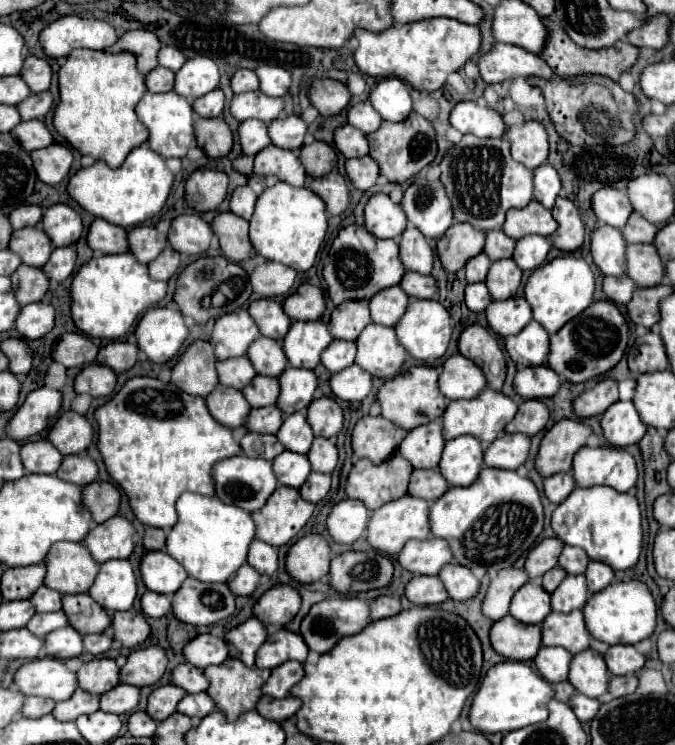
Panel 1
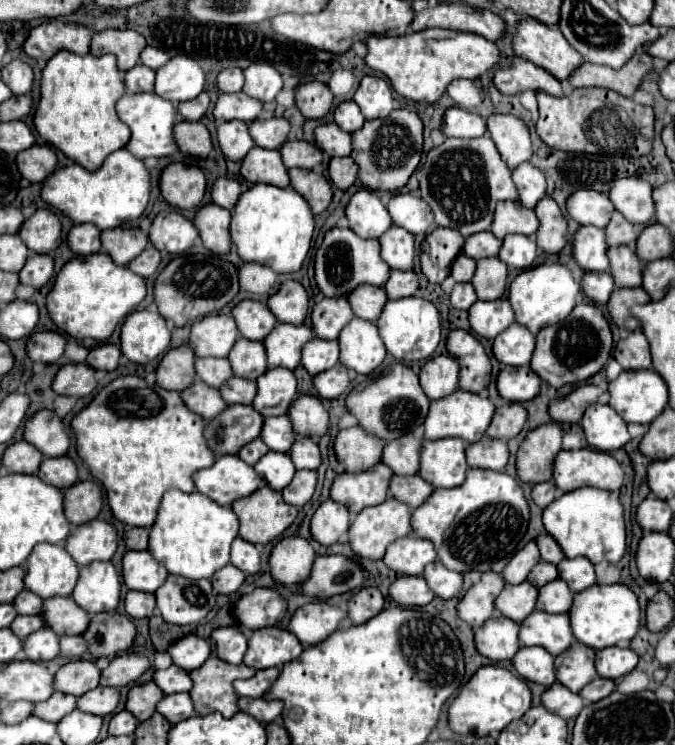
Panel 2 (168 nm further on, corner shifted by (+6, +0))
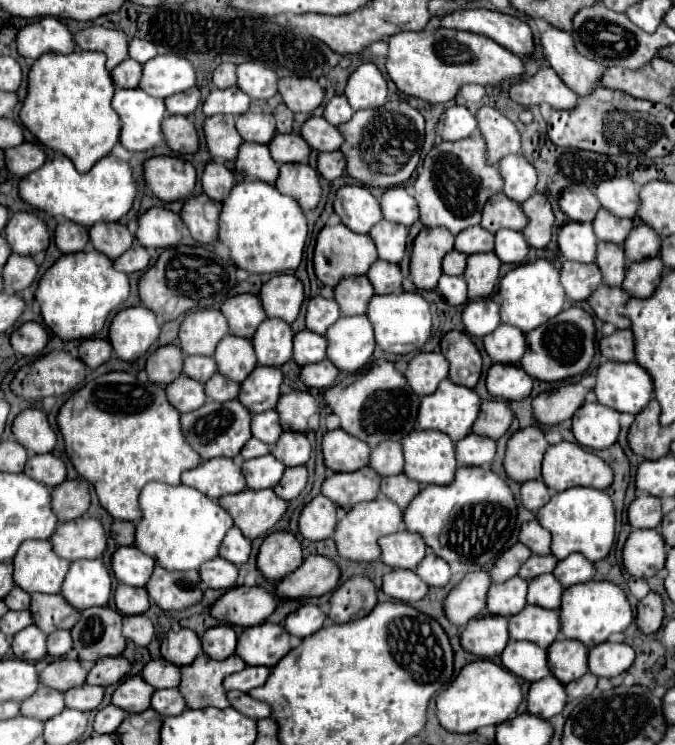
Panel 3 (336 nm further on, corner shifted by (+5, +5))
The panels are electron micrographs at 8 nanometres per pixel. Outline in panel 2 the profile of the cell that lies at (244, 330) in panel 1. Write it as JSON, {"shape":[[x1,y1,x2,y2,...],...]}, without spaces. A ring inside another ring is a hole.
{"shape":[[206,315,192,323,190,347,198,357,226,357,238,335,232,315]]}

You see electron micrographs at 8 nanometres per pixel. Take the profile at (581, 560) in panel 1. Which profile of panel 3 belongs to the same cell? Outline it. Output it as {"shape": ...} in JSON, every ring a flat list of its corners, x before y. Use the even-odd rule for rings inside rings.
{"shape":[[537,520,521,526,519,542,529,546,533,550,533,554,541,554,541,556,551,554,551,534]]}

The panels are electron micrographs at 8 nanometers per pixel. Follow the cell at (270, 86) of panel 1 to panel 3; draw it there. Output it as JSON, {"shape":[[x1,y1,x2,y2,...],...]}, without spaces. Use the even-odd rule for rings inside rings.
{"shape":[[257,62,237,66,237,86,255,100,269,100,277,94,277,74]]}

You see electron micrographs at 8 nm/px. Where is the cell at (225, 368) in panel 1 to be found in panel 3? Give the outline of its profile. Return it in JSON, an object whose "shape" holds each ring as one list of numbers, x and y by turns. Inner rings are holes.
{"shape":[[187,356,183,362,183,374,199,382,207,382,215,372,217,364,211,356]]}

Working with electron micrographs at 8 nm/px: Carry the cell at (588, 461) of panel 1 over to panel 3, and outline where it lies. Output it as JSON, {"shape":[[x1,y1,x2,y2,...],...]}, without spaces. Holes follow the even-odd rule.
{"shape":[[559,442,555,446,549,446,545,452,543,482,547,484,549,490,553,488,555,492,563,492,571,486,591,486,597,490,605,490,613,482,613,470,605,460,601,460,593,452,587,452,583,446,579,446,575,442]]}

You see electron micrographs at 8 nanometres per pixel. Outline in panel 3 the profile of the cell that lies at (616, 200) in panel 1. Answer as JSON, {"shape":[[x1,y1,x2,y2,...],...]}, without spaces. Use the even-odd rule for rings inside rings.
{"shape":[[573,184,573,186,561,192,559,206,569,220,591,222,595,218,595,212,599,212,601,204,587,186,583,184],[573,186,579,186,579,188,573,188]]}

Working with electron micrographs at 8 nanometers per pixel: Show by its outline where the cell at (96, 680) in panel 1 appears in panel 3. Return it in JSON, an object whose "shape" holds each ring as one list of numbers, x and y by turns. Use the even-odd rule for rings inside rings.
{"shape":[[55,660,51,662,41,674,39,674,39,682,43,686,67,692,75,686,85,684,87,678,87,670,79,664,79,660]]}

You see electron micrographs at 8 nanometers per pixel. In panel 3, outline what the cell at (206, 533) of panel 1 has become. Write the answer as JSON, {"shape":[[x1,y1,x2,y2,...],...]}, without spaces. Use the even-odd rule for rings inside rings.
{"shape":[[151,482,141,490,139,496,139,506,143,512,143,520,137,524,137,534,135,534,135,546,149,554,153,560,157,560,159,566,167,570,199,570,203,562,213,560,219,556,219,548,223,542,223,536,229,532,233,526,233,520,229,512,209,496,201,494,199,490,179,484,179,486,169,486,163,482]]}

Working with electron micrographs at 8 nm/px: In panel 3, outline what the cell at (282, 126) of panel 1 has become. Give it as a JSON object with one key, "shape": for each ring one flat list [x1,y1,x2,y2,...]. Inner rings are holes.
{"shape":[[245,112,245,116,237,118,237,130,247,142,269,144,277,134,277,120,273,114,265,112]]}

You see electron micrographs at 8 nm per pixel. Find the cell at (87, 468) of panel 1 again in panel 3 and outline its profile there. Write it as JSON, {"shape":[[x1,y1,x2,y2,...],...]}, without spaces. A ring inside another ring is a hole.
{"shape":[[35,454,25,466,25,474,49,488,55,488,65,482,67,468,65,462,53,454]]}

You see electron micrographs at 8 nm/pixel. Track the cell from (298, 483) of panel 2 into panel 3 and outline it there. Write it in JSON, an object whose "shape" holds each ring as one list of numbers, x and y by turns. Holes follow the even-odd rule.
{"shape":[[305,466,287,468,285,474,283,474,283,478,281,478,281,482,273,490,275,490,275,494,279,498,283,498,283,500,289,502,289,500,297,498,305,490,307,478,309,478,309,474,307,474,307,468]]}

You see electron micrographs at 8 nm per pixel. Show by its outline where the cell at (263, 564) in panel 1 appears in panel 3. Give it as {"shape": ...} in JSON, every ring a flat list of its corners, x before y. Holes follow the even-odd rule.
{"shape":[[231,528,227,532,227,536,223,538,223,546,221,546,221,552,219,556,227,558,229,562,233,562,235,566,241,566,249,560,251,556,251,542,239,532,239,528]]}

